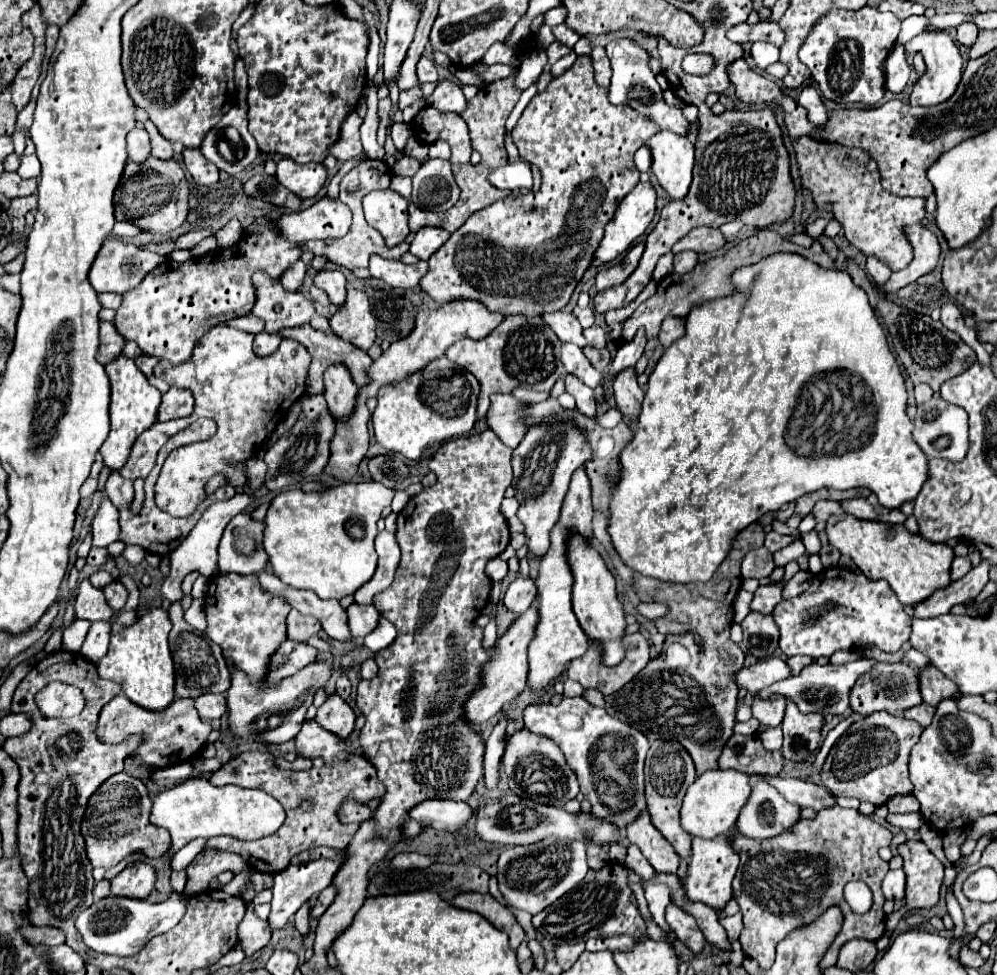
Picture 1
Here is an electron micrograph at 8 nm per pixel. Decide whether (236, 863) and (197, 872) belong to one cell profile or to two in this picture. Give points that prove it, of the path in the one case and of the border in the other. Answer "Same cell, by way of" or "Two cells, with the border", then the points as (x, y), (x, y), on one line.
Same cell, by way of (216, 867)

